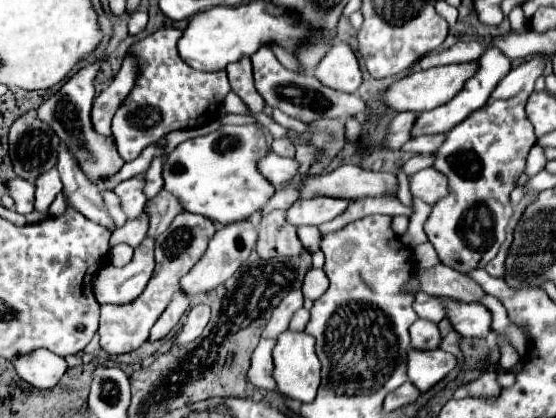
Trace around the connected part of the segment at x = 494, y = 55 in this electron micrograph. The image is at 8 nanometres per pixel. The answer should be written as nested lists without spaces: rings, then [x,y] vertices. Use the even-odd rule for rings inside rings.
[[[488,47],[486,53],[478,59],[480,67],[478,71],[464,83],[464,87],[458,91],[458,95],[454,95],[448,103],[432,109],[432,111],[424,111],[416,117],[414,125],[412,125],[412,131],[410,131],[410,137],[416,139],[416,137],[422,137],[422,135],[438,135],[438,133],[446,133],[452,129],[452,125],[460,123],[462,119],[466,119],[472,111],[476,111],[476,107],[482,107],[488,99],[488,95],[492,93],[492,87],[496,87],[496,83],[508,75],[508,71],[512,69],[512,59],[508,59],[498,47]]]

